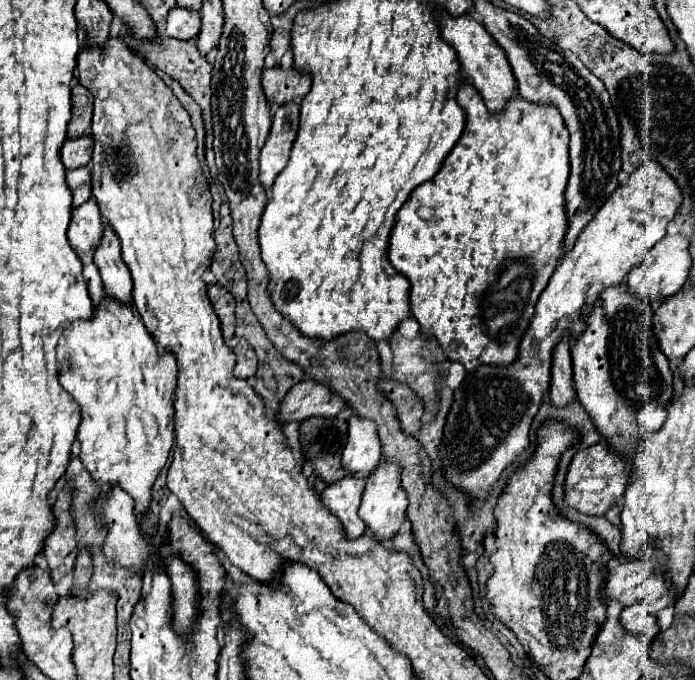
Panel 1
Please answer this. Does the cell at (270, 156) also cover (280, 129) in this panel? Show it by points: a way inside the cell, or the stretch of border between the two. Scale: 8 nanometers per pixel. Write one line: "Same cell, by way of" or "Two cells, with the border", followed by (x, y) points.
Same cell, by way of (271, 141)

